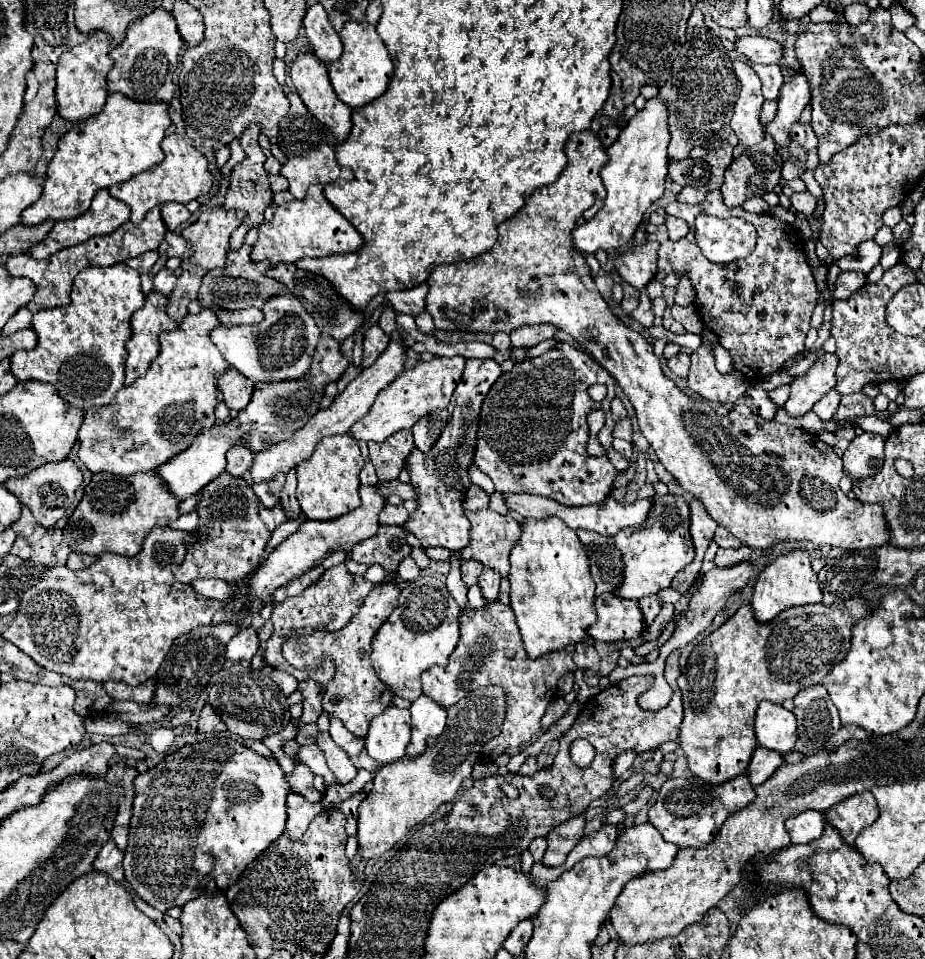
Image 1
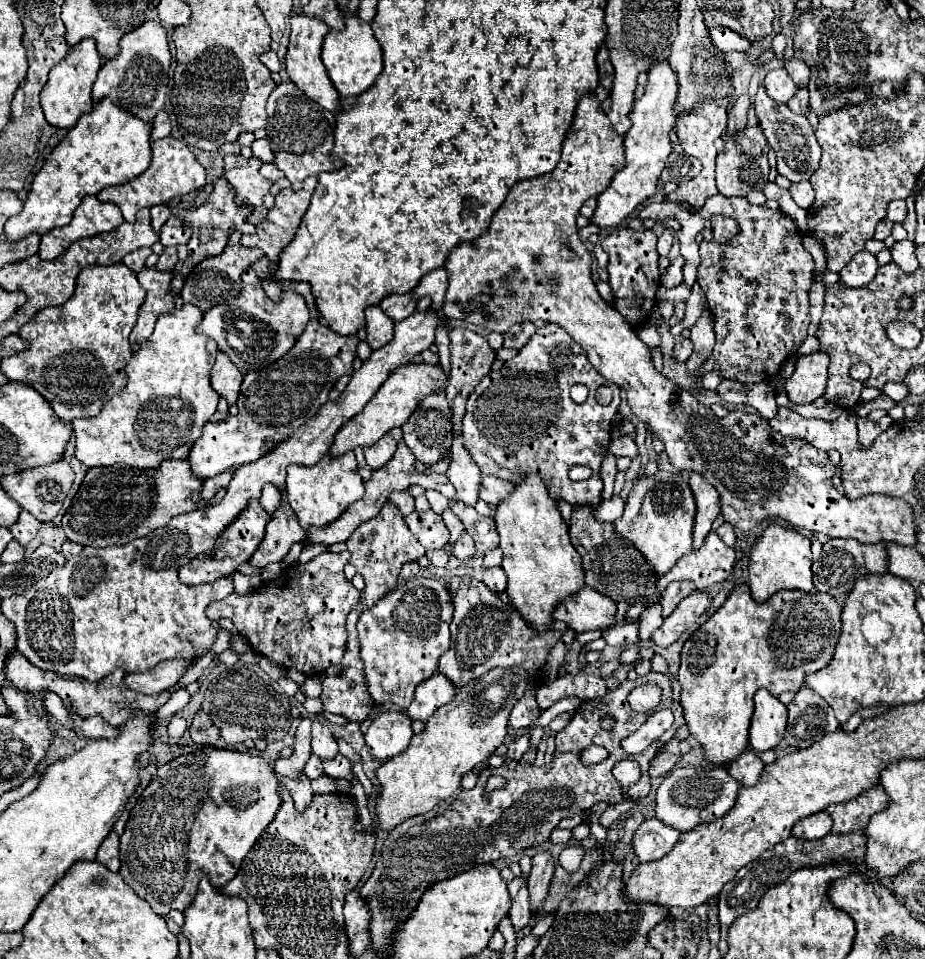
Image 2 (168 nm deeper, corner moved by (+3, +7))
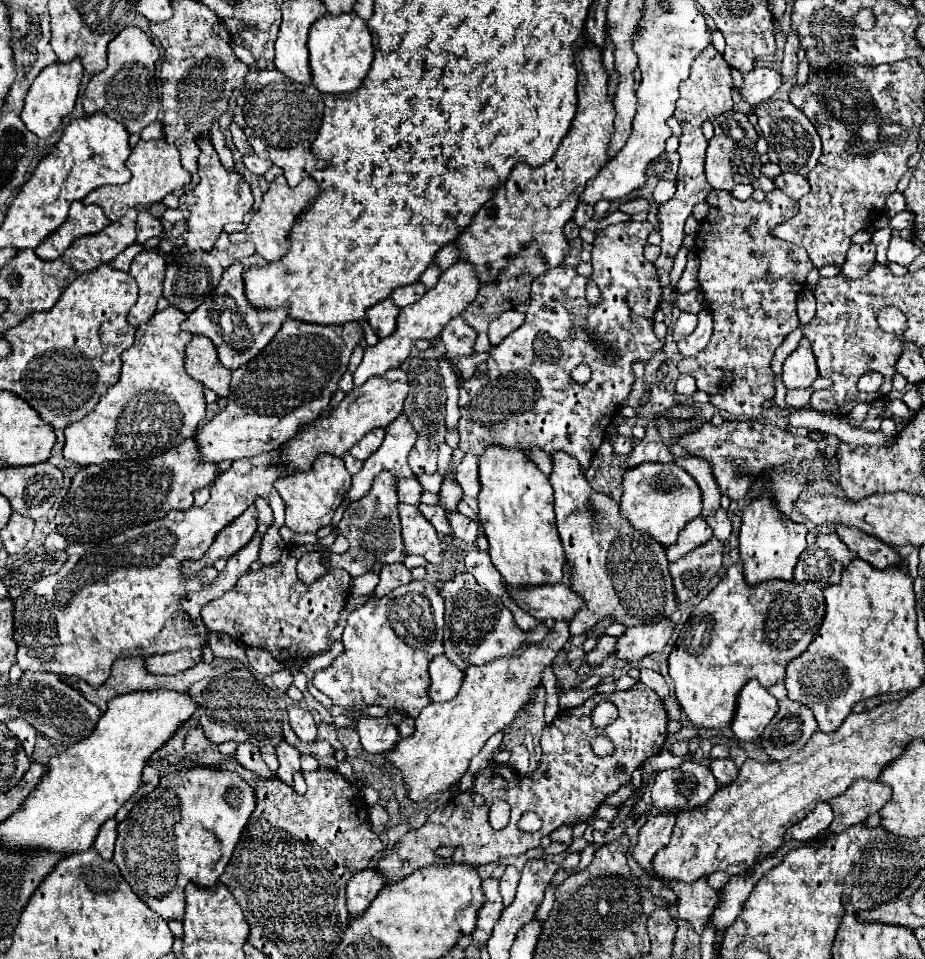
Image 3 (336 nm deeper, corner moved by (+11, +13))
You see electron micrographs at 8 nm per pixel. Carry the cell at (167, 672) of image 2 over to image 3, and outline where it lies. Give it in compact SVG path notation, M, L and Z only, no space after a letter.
M179 650L171 654L161 654L161 656L151 656L145 660L145 670L149 674L177 674L183 672L195 664L201 662L201 652L197 650Z

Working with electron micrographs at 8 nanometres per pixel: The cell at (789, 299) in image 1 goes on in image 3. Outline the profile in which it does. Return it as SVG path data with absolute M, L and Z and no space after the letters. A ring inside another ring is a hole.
M775 188L765 196L763 202L737 200L733 198L731 192L711 190L705 202L709 204L709 212L695 236L695 248L701 260L699 286L713 314L715 328L707 348L697 356L689 358L687 364L683 358L679 362L679 372L683 374L687 366L689 374L697 380L697 386L713 396L711 404L715 404L719 410L725 410L737 418L757 418L763 410L763 404L771 400L775 394L771 360L777 346L785 340L785 336L799 326L797 296L805 288L805 278L807 272L813 268L813 264L805 248L779 240L771 234L775 226L791 220L797 214L797 202L785 196L781 190ZM725 372L733 376L729 388L723 388Z

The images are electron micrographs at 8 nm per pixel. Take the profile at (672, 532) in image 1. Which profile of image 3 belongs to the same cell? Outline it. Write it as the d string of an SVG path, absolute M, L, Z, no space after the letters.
M639 464L625 472L623 476L623 496L621 496L621 516L629 520L633 530L649 534L663 548L677 542L679 530L693 518L701 514L701 490L697 482L677 464Z

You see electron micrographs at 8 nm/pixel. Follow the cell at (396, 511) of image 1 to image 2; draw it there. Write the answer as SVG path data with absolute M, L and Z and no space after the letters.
M403 490L403 492L393 492L389 498L391 498L391 502L401 510L403 516L407 516L407 514L411 514L411 512L415 510L415 498L413 498L407 490Z

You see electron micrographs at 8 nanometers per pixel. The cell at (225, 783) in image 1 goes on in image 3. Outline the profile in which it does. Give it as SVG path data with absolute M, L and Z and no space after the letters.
M193 766L165 774L117 826L113 862L151 910L165 920L181 920L185 886L189 882L199 886L219 882L255 806L255 790L235 772L217 766Z

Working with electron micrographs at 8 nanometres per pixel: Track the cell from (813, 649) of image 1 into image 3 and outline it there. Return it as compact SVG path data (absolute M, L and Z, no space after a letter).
M731 566L725 578L693 608L689 620L679 632L675 648L669 654L669 676L673 678L675 696L681 704L683 714L697 728L729 728L735 716L737 696L741 688L753 678L769 688L783 680L787 664L809 648L823 624L823 618L825 598L823 590L815 584L795 580L769 580L757 586L749 586L743 578L743 566Z

